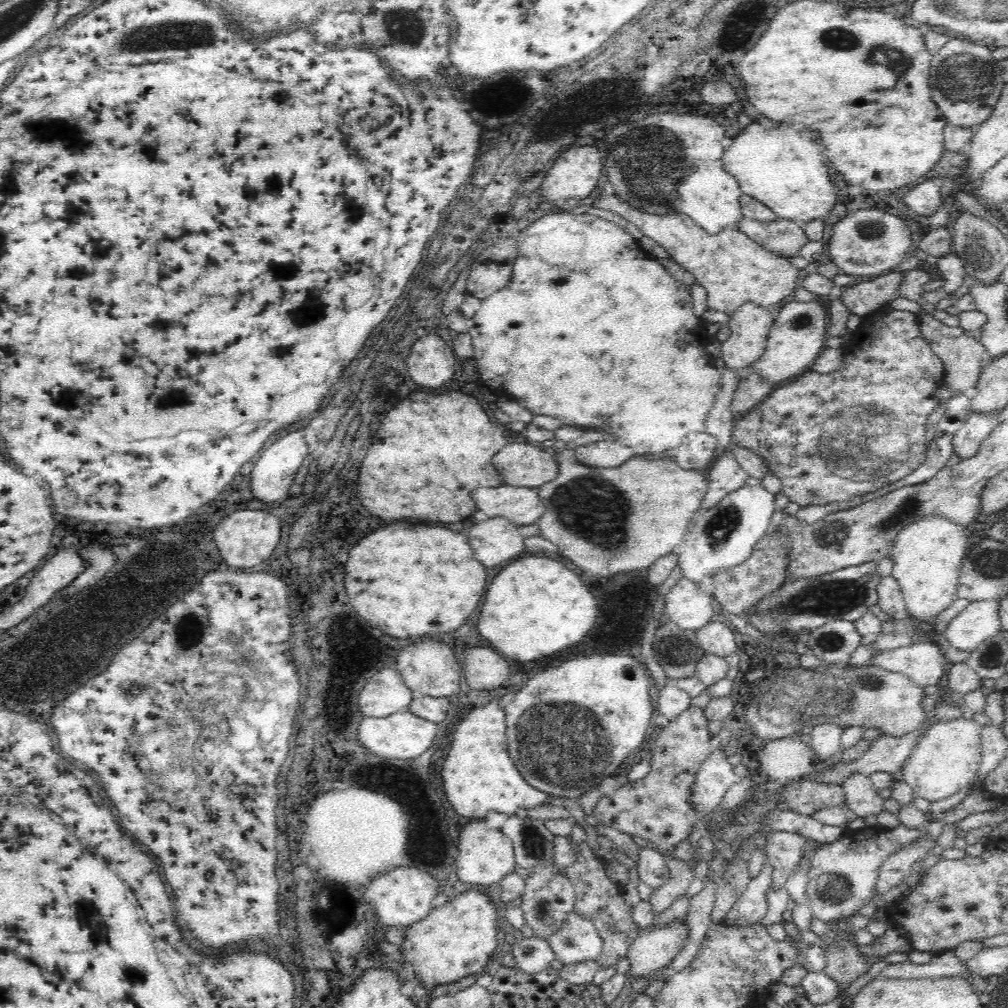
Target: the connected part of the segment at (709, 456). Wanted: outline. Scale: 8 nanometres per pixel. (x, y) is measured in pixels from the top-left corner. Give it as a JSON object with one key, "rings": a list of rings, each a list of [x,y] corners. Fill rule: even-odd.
{"rings":[[[703,430],[686,436],[676,448],[660,454],[660,458],[674,460],[679,468],[685,470],[705,472],[716,459],[715,450],[716,437]]]}

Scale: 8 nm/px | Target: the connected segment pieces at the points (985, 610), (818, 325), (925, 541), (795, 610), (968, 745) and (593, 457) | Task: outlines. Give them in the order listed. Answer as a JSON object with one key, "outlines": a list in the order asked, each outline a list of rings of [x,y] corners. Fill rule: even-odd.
{"outlines":[[[[1000,600],[972,601],[968,608],[949,622],[946,630],[943,632],[944,638],[946,638],[954,648],[971,652],[987,638],[1000,634],[1002,628],[999,617]]],[[[788,302],[782,307],[773,322],[767,336],[767,343],[762,356],[751,364],[754,372],[760,375],[762,380],[780,386],[790,378],[795,378],[810,370],[812,363],[826,348],[825,340],[828,337],[826,331],[826,312],[824,306],[818,302]]],[[[924,516],[917,521],[898,534],[887,556],[893,560],[891,575],[898,581],[903,592],[904,615],[929,628],[935,618],[948,610],[959,598],[958,579],[966,556],[969,535],[973,530],[942,516]]],[[[875,562],[839,568],[819,577],[804,577],[785,583],[752,606],[742,618],[756,630],[774,634],[790,632],[795,636],[820,628],[832,620],[856,621],[869,612],[870,606],[878,604],[877,586],[881,576],[876,572]]],[[[960,716],[935,722],[919,736],[918,744],[915,744],[900,772],[901,778],[912,787],[916,798],[929,802],[942,800],[974,782],[981,764],[982,727],[973,718],[968,720]]],[[[601,440],[575,448],[576,459],[581,464],[594,468],[618,468],[626,460],[638,456],[634,448],[616,441]]]]}

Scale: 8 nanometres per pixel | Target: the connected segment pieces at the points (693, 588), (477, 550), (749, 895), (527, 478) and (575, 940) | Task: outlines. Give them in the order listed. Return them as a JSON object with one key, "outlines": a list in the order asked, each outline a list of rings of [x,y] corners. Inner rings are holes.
{"outlines":[[[[684,576],[669,589],[665,596],[665,613],[668,615],[670,621],[676,623],[681,629],[697,631],[705,624],[708,624],[713,616],[715,616],[713,613],[714,601],[711,600],[711,596],[704,593],[697,582],[686,579]]],[[[502,516],[476,522],[468,532],[476,560],[480,560],[486,568],[494,568],[522,556],[522,552],[526,552],[525,539],[517,527]]],[[[764,861],[760,874],[747,884],[744,892],[732,904],[727,915],[720,922],[723,926],[750,926],[762,922],[768,912],[768,899],[766,892],[772,886],[773,868]]],[[[519,438],[512,442],[514,444],[506,444],[493,456],[494,466],[506,485],[538,489],[558,478],[560,469],[555,448],[542,450]]],[[[572,910],[563,925],[548,941],[554,955],[564,965],[597,961],[603,950],[603,939],[592,921]]]]}

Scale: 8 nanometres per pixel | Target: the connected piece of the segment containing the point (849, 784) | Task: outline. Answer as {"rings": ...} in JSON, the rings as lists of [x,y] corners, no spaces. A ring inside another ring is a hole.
{"rings":[[[852,774],[841,784],[846,793],[846,804],[861,819],[878,816],[884,810],[884,798],[876,793],[871,778],[863,774]]]}

